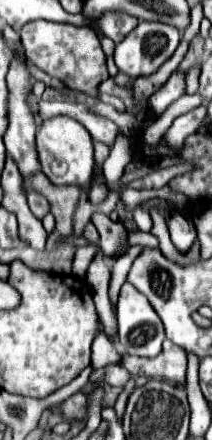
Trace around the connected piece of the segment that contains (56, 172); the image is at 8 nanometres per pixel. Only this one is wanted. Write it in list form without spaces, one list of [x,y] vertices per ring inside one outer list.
[[[51,117],[41,121],[37,129],[37,155],[41,163],[41,171],[53,179],[57,185],[77,185],[83,189],[83,177],[91,175],[91,159],[93,159],[93,141],[91,135],[81,127],[81,123],[71,117]]]

